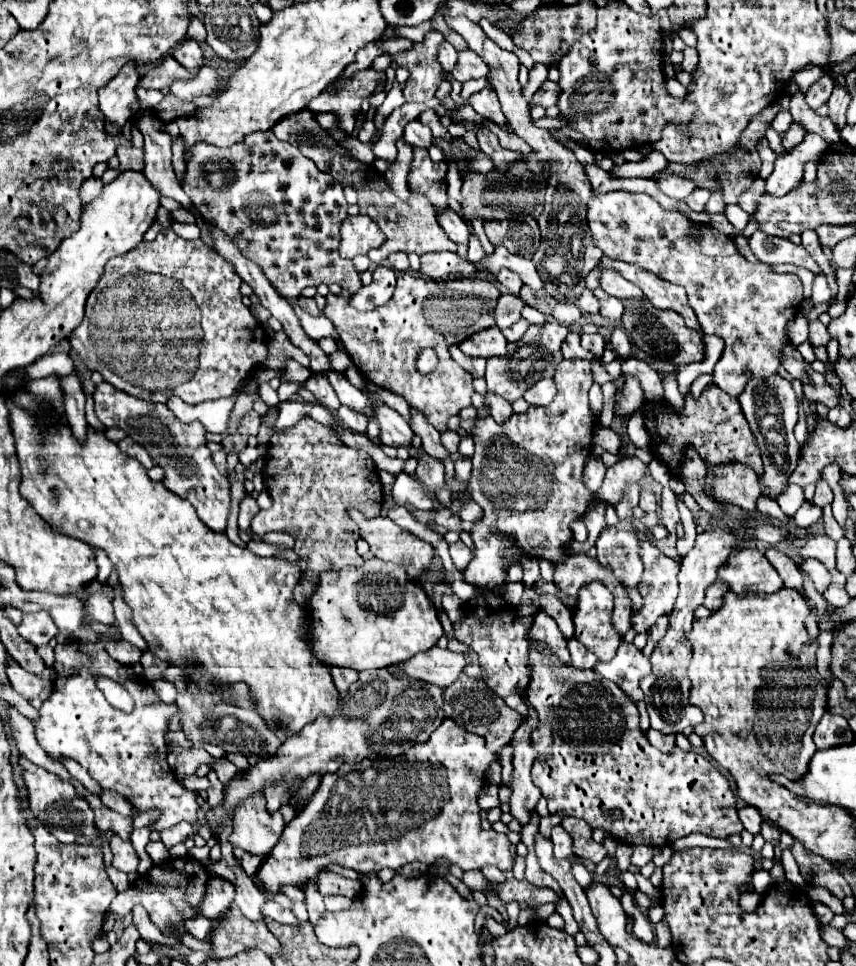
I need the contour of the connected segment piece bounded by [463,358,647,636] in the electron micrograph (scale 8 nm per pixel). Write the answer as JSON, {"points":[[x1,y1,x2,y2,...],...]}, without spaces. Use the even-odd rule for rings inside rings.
{"points":[[577,358,563,360,553,380,557,384,557,396,549,406,531,406,525,414,513,414,507,424,497,424,491,416,481,418,471,430,475,440,475,454,471,458,473,474,469,490,473,500,485,510,485,516,483,520,475,522,475,528,471,532,477,552,469,566,463,570,463,578,479,590,491,590,493,586,503,584,503,552,551,560,557,566,553,582,565,594,577,596,579,588,593,580,603,582,613,592,617,604,613,610,613,626,623,636,631,628,631,602,627,598,627,592,621,588,619,580,595,558,589,558,587,554,563,552,563,546,573,540,571,526,569,530,565,530,565,526,581,518,589,504,593,504,595,500,619,502,625,494,625,488,629,484,637,484,645,476,647,466,639,458,625,458,607,470,603,486,597,492,601,494,601,498,597,498,597,494,591,494,581,482,583,464,591,454,589,444,595,426,595,418,589,410,587,400,587,392,593,384,589,362],[493,494,497,494,501,508,493,508,497,504,497,500,493,500],[513,496,529,496,531,508,527,508,525,512,519,512,513,506,507,508,509,500,513,502],[493,530,507,532,509,540,497,540,493,536]]}

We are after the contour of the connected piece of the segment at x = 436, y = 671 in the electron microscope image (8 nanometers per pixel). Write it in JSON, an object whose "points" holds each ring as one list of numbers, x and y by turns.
{"points":[[433,646,427,652,415,654,407,662,389,666,389,670,391,672,403,670,409,678,425,680,429,684,451,686,459,678,461,670,465,668,465,658,467,654,463,652,451,652,451,650,441,650,439,646]]}

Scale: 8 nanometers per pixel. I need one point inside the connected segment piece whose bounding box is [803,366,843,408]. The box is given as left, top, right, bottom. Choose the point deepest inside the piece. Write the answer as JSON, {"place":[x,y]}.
{"place":[817,389]}

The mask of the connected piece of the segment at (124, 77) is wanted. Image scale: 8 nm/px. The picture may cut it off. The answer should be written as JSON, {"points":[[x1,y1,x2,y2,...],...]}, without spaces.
{"points":[[125,66,117,78,105,86,99,94,99,108,105,116,105,132,107,134,117,134,117,126,125,126,127,120,133,116,137,110,137,86,139,74,135,66]]}

